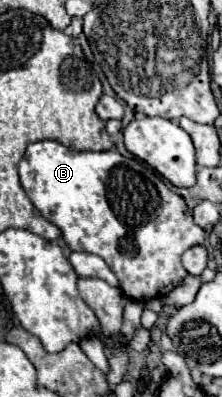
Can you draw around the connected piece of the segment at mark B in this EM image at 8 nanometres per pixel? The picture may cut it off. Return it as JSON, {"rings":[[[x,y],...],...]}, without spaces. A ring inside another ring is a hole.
{"rings":[[[41,140],[41,142],[33,142],[27,146],[25,150],[25,156],[23,160],[19,162],[19,178],[21,178],[21,186],[25,190],[25,194],[29,196],[29,200],[33,202],[33,206],[41,212],[43,218],[47,218],[49,222],[53,222],[61,232],[63,232],[63,238],[65,242],[69,244],[71,250],[85,250],[85,252],[93,252],[97,256],[101,256],[107,266],[115,272],[115,276],[119,278],[121,282],[121,290],[127,298],[131,300],[137,300],[137,302],[147,302],[151,298],[161,298],[165,296],[167,292],[171,292],[175,286],[179,286],[183,282],[183,278],[187,276],[187,272],[183,270],[181,266],[181,254],[185,250],[189,250],[191,246],[197,246],[197,244],[205,244],[205,232],[191,220],[189,212],[187,212],[187,206],[185,206],[185,200],[183,200],[183,208],[181,208],[181,196],[171,192],[163,178],[149,166],[145,164],[143,160],[137,160],[137,158],[125,158],[121,156],[117,150],[107,150],[107,152],[75,152],[73,148],[67,148],[55,140]]]}

